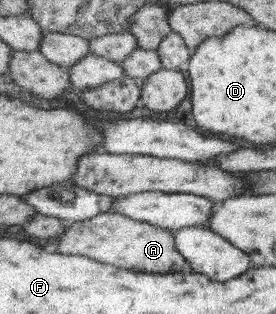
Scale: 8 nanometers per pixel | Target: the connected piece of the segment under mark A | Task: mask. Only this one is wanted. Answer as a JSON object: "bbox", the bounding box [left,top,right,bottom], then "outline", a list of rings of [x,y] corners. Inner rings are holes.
{"bbox":[56,212,187,274],"outline":[[[105,212],[89,220],[71,223],[58,240],[56,252],[83,255],[122,269],[169,274],[181,272],[183,266],[187,264],[185,255],[177,249],[174,231],[147,222],[139,222],[123,213]]]}

